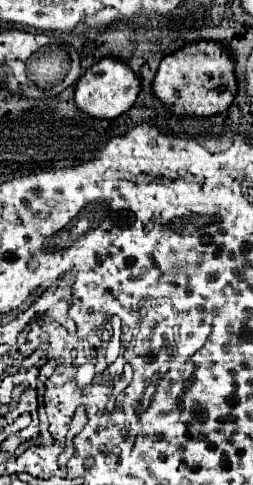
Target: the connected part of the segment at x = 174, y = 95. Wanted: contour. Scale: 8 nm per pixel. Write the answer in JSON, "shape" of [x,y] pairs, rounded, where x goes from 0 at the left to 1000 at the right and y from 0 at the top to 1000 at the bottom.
{"shape":[[[787,85],[787,89],[739,93],[731,101],[684,113],[660,113],[636,126],[597,167],[597,179],[613,200],[692,241],[715,241],[715,245],[723,241],[842,241],[913,216],[921,196],[937,188],[921,122],[881,105],[866,89]]]}

